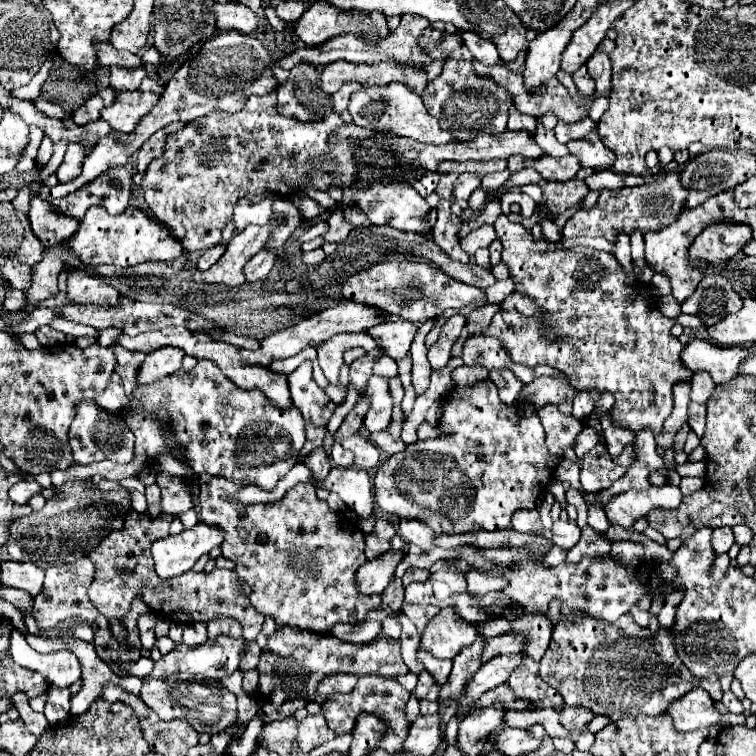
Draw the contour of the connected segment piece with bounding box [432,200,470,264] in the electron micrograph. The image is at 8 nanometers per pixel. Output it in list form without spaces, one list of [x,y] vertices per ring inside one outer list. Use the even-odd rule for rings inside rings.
[[[440,200],[436,210],[438,210],[438,220],[432,228],[432,240],[442,248],[442,252],[450,260],[468,264],[470,256],[460,248],[460,242],[456,240],[456,224],[460,224],[460,218],[450,212],[450,200]]]

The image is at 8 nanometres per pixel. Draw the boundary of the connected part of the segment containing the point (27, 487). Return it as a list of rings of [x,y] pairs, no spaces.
[[[34,480],[22,481],[9,490],[9,497],[18,504],[26,504],[29,498],[37,493],[41,493],[41,487]]]

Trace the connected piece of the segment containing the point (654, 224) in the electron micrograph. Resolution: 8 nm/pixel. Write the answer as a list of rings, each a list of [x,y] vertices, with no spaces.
[[[668,172],[664,176],[648,178],[644,186],[620,188],[620,190],[602,190],[596,206],[592,210],[578,210],[562,228],[564,238],[572,236],[604,236],[612,240],[618,230],[632,232],[640,228],[642,232],[658,230],[672,224],[680,212],[686,198],[686,190],[678,182],[678,172]]]

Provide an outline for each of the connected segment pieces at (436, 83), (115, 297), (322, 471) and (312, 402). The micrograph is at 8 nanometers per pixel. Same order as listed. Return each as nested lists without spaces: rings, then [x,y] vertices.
[[[446,60],[444,72],[428,82],[422,96],[428,112],[440,122],[440,128],[448,130],[456,140],[474,140],[480,134],[494,134],[506,130],[506,116],[512,106],[508,92],[488,78],[478,78],[470,62]]]
[[[74,268],[74,272],[68,274],[68,300],[70,300],[70,304],[100,304],[100,306],[116,306],[116,304],[122,300],[122,294],[120,294],[114,286],[110,286],[110,284],[98,280],[98,276],[88,274],[84,268]]]
[[[322,446],[316,448],[316,450],[312,450],[308,456],[304,456],[302,462],[308,466],[308,470],[312,472],[312,478],[316,482],[322,482],[328,476],[330,468],[332,468],[332,464],[328,460],[328,454],[326,454],[326,450]]]
[[[302,362],[292,374],[288,374],[290,394],[294,406],[300,408],[302,416],[314,424],[324,424],[330,420],[336,404],[326,396],[322,388],[312,378],[312,362]]]

